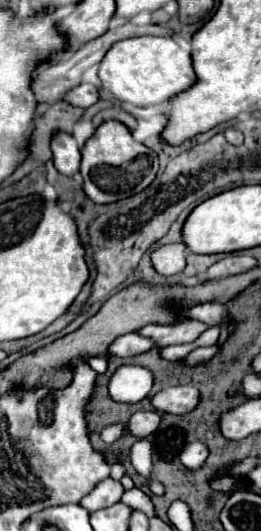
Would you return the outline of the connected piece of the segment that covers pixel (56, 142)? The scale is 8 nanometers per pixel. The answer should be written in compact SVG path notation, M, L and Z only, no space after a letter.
M54 133L52 137L52 153L54 153L54 167L58 173L66 177L74 177L80 171L80 149L72 135L68 133Z

